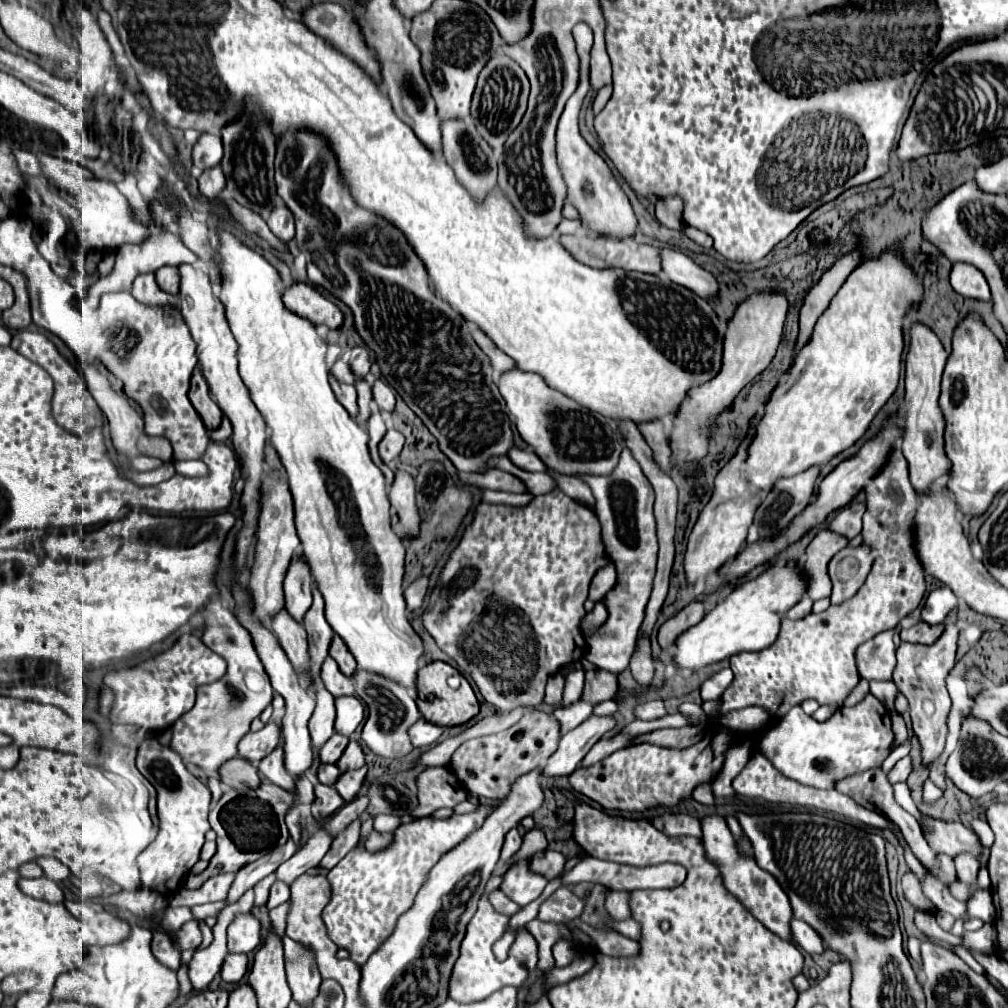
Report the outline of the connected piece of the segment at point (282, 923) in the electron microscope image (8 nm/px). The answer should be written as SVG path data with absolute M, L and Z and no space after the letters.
M290 899L283 903L282 905L269 911L269 918L271 920L271 925L273 926L275 932L278 936L285 936L285 928L287 925L287 914L289 911Z

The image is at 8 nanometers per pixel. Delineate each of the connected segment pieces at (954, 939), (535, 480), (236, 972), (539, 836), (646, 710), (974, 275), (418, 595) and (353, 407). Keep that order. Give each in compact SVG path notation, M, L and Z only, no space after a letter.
M917 911L915 913L915 925L923 934L947 941L952 945L962 944L961 937L943 931L940 926L938 926L936 919L928 916L929 915L925 914L924 912Z
M523 474L521 478L527 486L527 490L535 496L539 494L547 494L549 490L555 488L555 480L549 476L549 474Z
M227 954L219 974L225 982L237 984L245 976L245 972L247 972L247 956L245 954Z
M535 827L527 830L519 851L506 864L512 864L520 859L531 858L537 852L546 850L548 841L543 829Z
M647 700L635 708L635 716L639 720L655 720L655 718L661 718L665 714L667 714L667 710L665 710L663 700Z
M955 262L953 264L951 286L955 288L955 292L969 296L969 298L977 298L977 300L989 300L991 298L985 276L973 264L967 264L967 262Z
M417 578L413 584L409 584L407 588L405 588L405 602L407 602L407 610L409 612L413 612L413 610L417 610L421 604L423 604L423 598L425 598L425 594L427 594L427 584L429 584L429 578Z
M331 376L331 388L337 394L337 400L341 402L341 406L345 406L345 410L355 418L357 416L357 392L355 386L349 384L339 384L333 376Z

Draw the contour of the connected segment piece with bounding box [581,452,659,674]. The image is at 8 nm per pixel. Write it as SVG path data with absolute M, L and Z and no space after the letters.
M623 452L617 470L609 476L581 476L593 490L595 514L603 528L603 544L617 568L617 584L605 596L609 618L601 634L587 640L587 660L609 672L623 672L629 666L629 658L635 648L639 626L645 618L645 606L653 590L655 562L657 562L657 534L653 516L653 486L641 472L633 454Z

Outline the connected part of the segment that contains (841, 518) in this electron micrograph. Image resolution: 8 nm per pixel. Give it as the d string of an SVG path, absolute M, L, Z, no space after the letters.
M851 502L849 506L837 510L835 518L827 522L829 530L835 530L839 534L845 534L849 540L853 540L861 532L861 514L865 512L865 502Z

